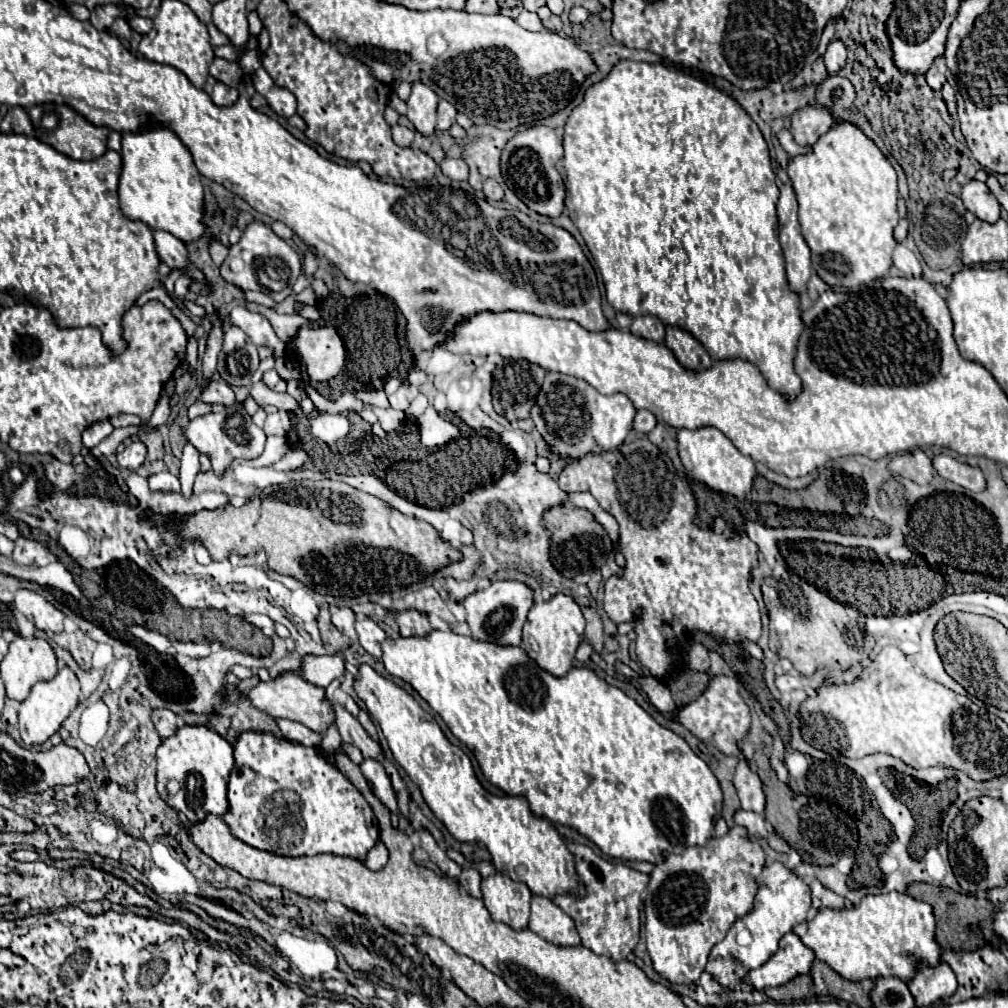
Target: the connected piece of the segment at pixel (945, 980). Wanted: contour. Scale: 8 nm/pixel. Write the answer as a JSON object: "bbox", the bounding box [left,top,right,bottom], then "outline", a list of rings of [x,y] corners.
{"bbox":[908,963,958,1007],"outline":[[[940,963],[936,967],[918,965],[916,977],[908,983],[916,1007],[930,1007],[940,999],[948,999],[954,995],[956,987],[958,983],[948,963]]]}

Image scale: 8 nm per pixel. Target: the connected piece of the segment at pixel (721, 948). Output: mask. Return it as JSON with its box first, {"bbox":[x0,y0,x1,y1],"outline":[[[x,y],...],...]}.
{"bbox":[704,863,810,991],"outline":[[[782,863],[768,865],[758,877],[754,907],[730,928],[730,936],[735,937],[735,941],[726,941],[726,937],[718,941],[710,949],[704,971],[718,981],[720,991],[732,991],[736,989],[738,983],[748,983],[748,973],[764,965],[776,953],[780,937],[784,937],[798,923],[804,923],[808,919],[808,909],[810,909],[810,887]]]}

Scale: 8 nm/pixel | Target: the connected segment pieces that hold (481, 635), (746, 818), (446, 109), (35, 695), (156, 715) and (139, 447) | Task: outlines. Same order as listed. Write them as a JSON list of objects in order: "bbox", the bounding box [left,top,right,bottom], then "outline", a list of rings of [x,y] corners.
[{"bbox":[462,581,532,645],"outline":[[[494,581],[488,589],[468,595],[462,605],[466,611],[466,623],[476,641],[492,641],[496,645],[516,645],[522,643],[522,625],[532,607],[532,591],[518,581]]]},{"bbox":[734,811,770,839],"outline":[[[738,811],[738,813],[734,815],[734,821],[736,821],[738,825],[744,825],[744,827],[748,829],[748,833],[754,835],[756,839],[768,839],[768,835],[770,835],[770,831],[768,831],[768,827],[766,827],[766,819],[764,819],[762,815],[758,815],[758,813]]]},{"bbox":[436,99,456,129],"outline":[[[442,99],[438,103],[438,125],[436,125],[436,129],[450,129],[454,121],[456,121],[456,109],[454,109],[454,105],[450,105],[448,101]]]},{"bbox":[18,665,80,747],"outline":[[[62,665],[58,669],[58,675],[52,681],[36,683],[32,687],[30,697],[20,705],[20,711],[18,711],[18,719],[20,719],[18,731],[20,731],[20,737],[22,737],[24,745],[26,747],[42,745],[46,739],[50,739],[62,727],[64,719],[76,709],[78,697],[80,697],[80,683],[76,679],[74,671],[66,665]]]},{"bbox":[152,709,178,739],"outline":[[[156,709],[152,713],[152,721],[154,721],[162,739],[172,737],[172,733],[176,733],[176,729],[178,729],[178,717],[168,709]]]},{"bbox":[116,441,146,471],"outline":[[[134,441],[122,453],[116,453],[116,463],[122,469],[136,471],[144,463],[144,457],[146,457],[146,445],[142,441]]]}]

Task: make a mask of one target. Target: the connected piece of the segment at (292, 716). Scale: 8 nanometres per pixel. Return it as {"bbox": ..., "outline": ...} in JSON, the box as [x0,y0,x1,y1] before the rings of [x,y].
{"bbox":[248,673,336,733],"outline":[[[284,673],[278,679],[272,679],[268,683],[258,683],[248,693],[248,697],[256,709],[260,709],[272,717],[284,717],[290,721],[298,721],[316,733],[326,733],[328,727],[336,719],[334,709],[332,709],[332,701],[328,701],[324,697],[324,689],[304,681],[300,675],[294,675],[294,673]]]}

